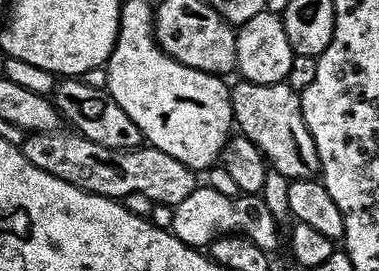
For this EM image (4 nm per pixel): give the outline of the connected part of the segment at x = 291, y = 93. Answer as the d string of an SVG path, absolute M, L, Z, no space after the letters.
M240 79L230 87L232 113L239 134L246 136L268 160L271 170L282 173L288 180L314 179L319 176L320 162L314 137L302 117L300 92L288 82L258 85L249 79Z

